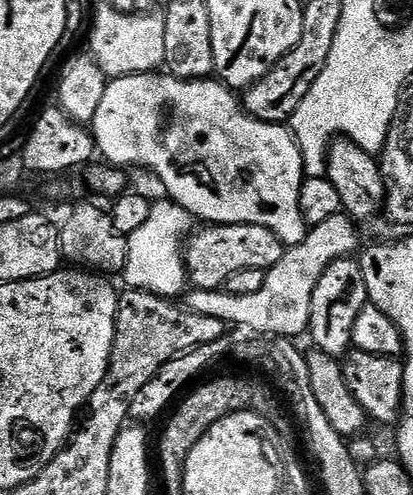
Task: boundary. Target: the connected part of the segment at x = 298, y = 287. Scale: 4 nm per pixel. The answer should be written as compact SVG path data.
M345 212L332 215L332 219L313 226L299 245L287 248L276 267L266 270L264 287L260 287L260 291L252 291L252 295L232 295L222 289L191 288L184 297L185 308L200 315L212 315L212 319L225 321L230 327L243 325L254 335L298 339L310 328L312 295L316 283L320 283L320 275L324 275L334 261L354 257L359 252L357 228L359 226Z

